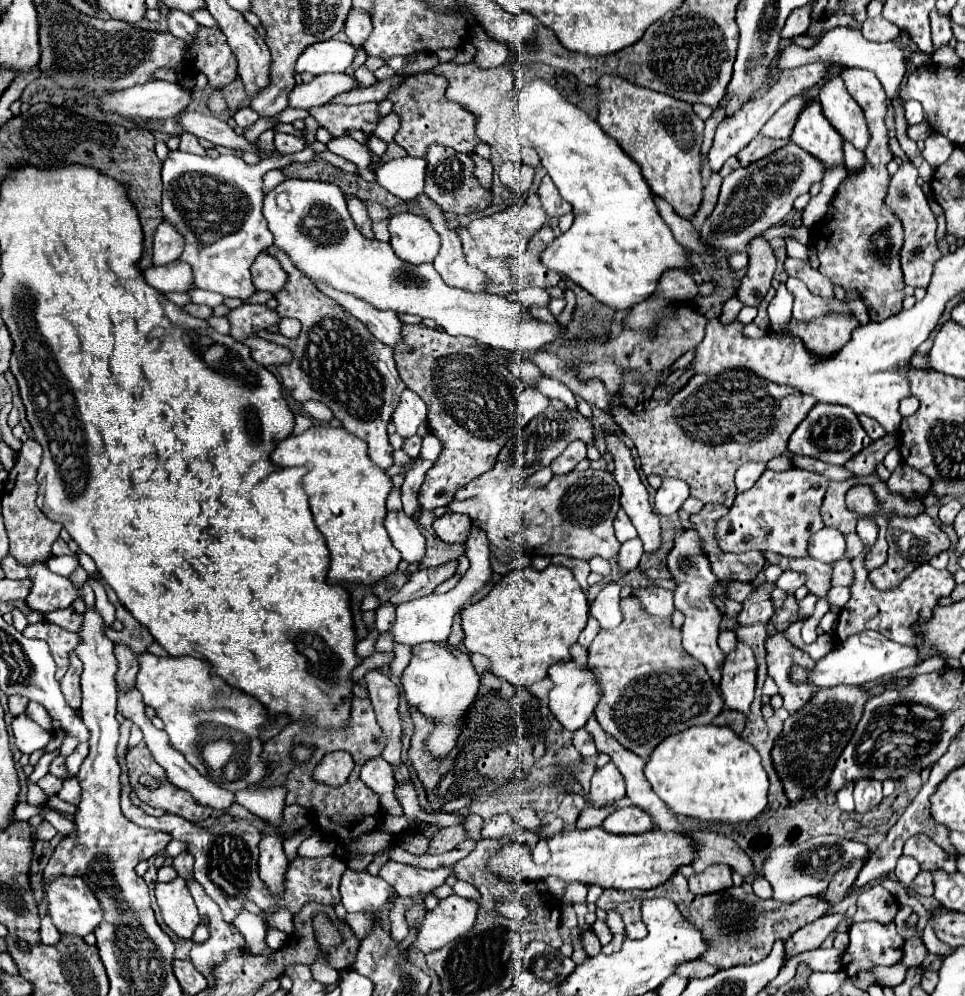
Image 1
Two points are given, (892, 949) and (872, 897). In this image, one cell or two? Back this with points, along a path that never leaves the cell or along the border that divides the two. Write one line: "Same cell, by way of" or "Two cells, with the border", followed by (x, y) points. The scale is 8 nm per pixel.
Two cells, with the border (854, 923), (863, 921), (878, 921), (882, 924), (887, 924), (894, 921)

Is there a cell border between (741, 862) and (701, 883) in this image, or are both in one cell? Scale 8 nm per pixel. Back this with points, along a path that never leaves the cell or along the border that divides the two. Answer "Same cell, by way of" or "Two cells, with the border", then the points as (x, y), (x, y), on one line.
Two cells, with the border (696, 873), (705, 872), (710, 866), (715, 866), (718, 864), (729, 866), (733, 871)

